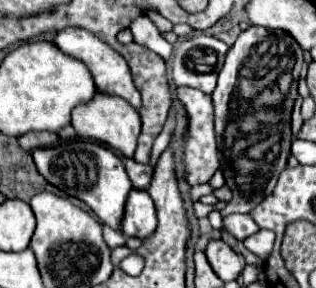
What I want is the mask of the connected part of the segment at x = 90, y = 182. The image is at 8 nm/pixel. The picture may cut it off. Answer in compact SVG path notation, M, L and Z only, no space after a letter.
M74 139L74 141L62 141L48 149L36 149L32 151L32 157L48 183L84 201L100 219L100 223L116 231L122 231L120 219L124 217L124 205L128 199L128 193L132 191L132 183L124 169L122 159L114 151L110 151L104 145L96 145L92 141Z

